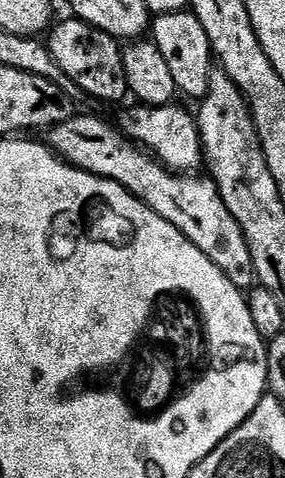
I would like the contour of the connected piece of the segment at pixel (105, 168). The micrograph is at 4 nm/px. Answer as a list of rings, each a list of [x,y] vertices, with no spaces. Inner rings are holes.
[[[76,114],[61,125],[46,132],[46,142],[60,159],[80,167],[91,175],[100,175],[102,179],[113,181],[124,187],[133,198],[140,199],[153,213],[157,213],[169,225],[173,225],[185,238],[233,285],[240,289],[256,286],[253,253],[249,253],[249,241],[237,223],[237,217],[229,211],[214,179],[199,173],[176,173],[158,159],[152,157],[140,144],[127,136],[118,126],[110,127],[103,119],[95,115]]]

